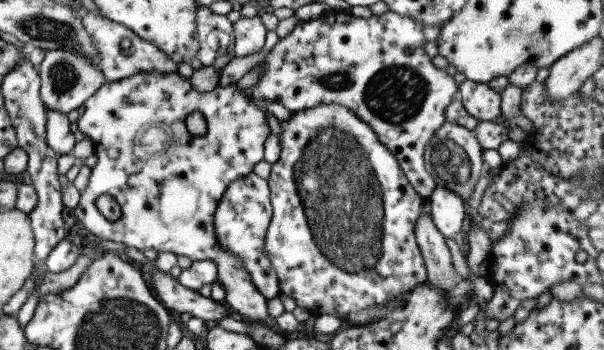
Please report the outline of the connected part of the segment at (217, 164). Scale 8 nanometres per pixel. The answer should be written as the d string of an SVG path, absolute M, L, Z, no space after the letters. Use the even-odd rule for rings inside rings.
M140 71L120 80L105 80L100 88L84 101L84 110L75 121L77 130L92 143L96 164L92 166L88 185L80 192L78 205L73 210L80 224L96 238L123 243L124 246L135 247L140 252L152 248L156 252L187 256L192 261L214 261L218 279L225 291L224 303L230 312L250 322L264 322L269 315L266 300L250 284L250 276L244 272L240 260L216 245L211 232L214 211L226 188L234 180L251 174L254 165L263 162L262 143L270 134L270 128L263 109L252 101L246 89L237 88L236 83L224 87L216 83L212 90L198 92L192 88L189 79L176 71ZM194 110L202 114L206 123L206 131L201 136L188 133L184 126L184 119ZM150 125L160 125L170 135L170 140L160 155L134 160L134 136L142 135ZM103 194L112 197L120 207L120 217L114 222L106 220L94 204L95 199Z

